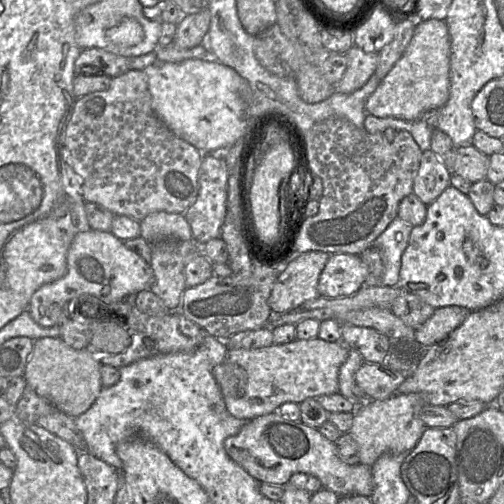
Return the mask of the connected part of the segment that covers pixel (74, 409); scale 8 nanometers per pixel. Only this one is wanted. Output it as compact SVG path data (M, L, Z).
M43 337L34 341L23 376L39 396L75 418L86 412L98 398L102 390L100 368L101 363L88 351L73 349L60 337Z

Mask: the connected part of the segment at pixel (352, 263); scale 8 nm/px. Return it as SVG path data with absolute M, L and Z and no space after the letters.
M330 255L318 282L320 296L342 298L355 294L368 277L368 266L359 255Z

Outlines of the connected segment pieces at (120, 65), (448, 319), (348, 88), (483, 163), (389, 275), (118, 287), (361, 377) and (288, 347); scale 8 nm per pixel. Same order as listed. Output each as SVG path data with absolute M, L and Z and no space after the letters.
M96 47L83 49L74 64L75 75L101 73L113 78L130 69L130 58Z
M446 306L435 309L432 316L415 330L414 339L425 347L444 340L458 328L472 311L461 306Z
M353 45L346 53L347 68L343 77L334 84L335 92L352 93L361 88L374 74L378 52L365 52Z
M473 145L457 148L452 174L457 174L471 183L484 180L489 168L489 156Z
M397 216L372 244L379 250L384 263L384 286L399 285L402 255L408 245L412 228L410 223Z
M91 229L74 237L67 253L66 274L38 288L32 295L27 310L40 326L59 326L70 318L68 310L71 300L79 299L78 302L82 304L95 299L104 305L120 302L129 294L150 289L153 277L151 265L127 248L121 239L110 231Z
M365 362L355 374L355 382L369 399L384 400L397 393L406 377L407 373Z
M319 337L259 349L229 349L225 360L213 368L213 376L228 412L238 419L251 420L278 412L288 402L300 404L307 398L338 393L339 369L348 352L342 341L327 342Z

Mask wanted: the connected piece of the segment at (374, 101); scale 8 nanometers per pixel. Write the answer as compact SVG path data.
M445 20L416 21L414 35L406 50L387 75L380 81L365 103L367 114L379 118L396 117L415 120L423 113L443 106L450 90L450 36Z

